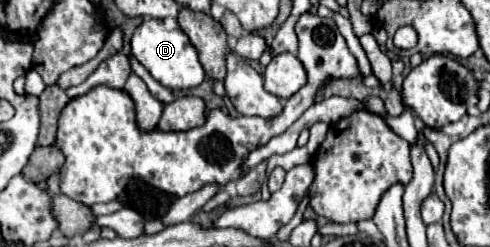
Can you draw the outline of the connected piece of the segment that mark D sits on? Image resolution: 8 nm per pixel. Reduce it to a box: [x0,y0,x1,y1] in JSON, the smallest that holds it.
[130,18,206,92]

